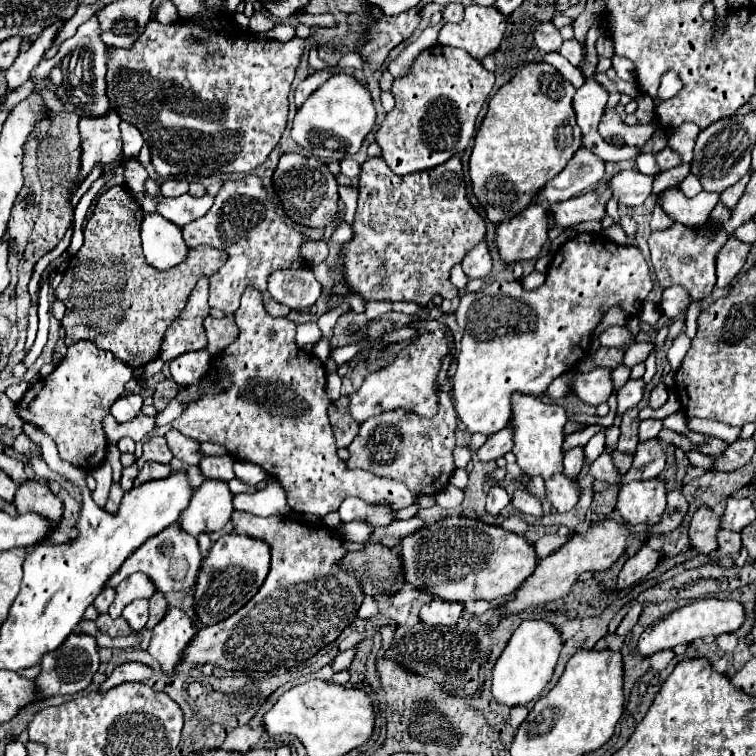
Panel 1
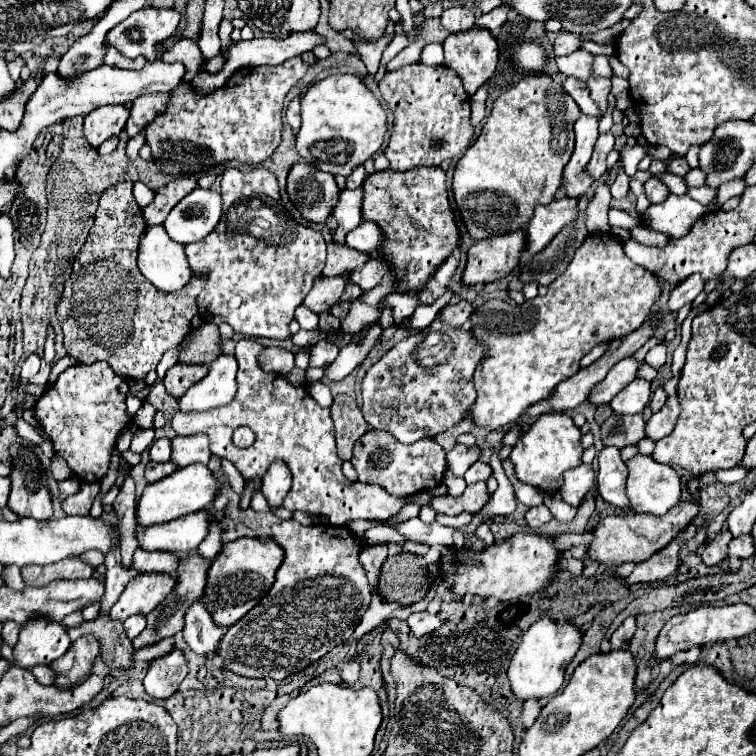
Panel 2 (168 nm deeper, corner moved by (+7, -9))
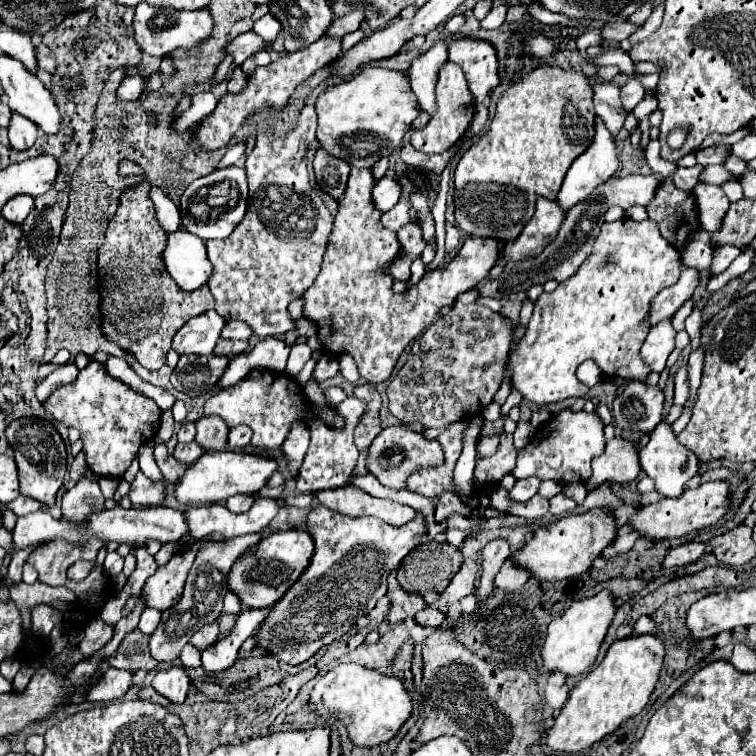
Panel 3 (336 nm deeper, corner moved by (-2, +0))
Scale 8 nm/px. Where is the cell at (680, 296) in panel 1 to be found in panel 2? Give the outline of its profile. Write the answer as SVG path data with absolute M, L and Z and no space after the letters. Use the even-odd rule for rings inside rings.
M696 274L696 276L690 276L688 280L680 282L680 284L670 292L668 310L670 310L670 312L678 312L682 306L690 304L702 290L704 290L704 280L702 280L698 274Z

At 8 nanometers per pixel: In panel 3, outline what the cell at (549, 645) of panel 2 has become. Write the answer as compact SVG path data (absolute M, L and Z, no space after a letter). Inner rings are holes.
M609 589L599 591L597 595L589 599L575 601L565 615L553 619L547 629L547 639L543 645L543 663L547 671L561 671L565 675L581 675L587 671L599 653L599 647L607 635L609 625L613 623L613 617L617 613L615 597Z

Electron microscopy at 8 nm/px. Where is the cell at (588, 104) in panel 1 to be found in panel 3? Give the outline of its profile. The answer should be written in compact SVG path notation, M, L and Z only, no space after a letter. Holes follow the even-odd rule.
M597 119L595 131L589 151L573 161L557 195L557 203L565 213L581 203L581 199L589 197L597 185L605 183L617 171L616 145L611 133L601 125L601 119Z

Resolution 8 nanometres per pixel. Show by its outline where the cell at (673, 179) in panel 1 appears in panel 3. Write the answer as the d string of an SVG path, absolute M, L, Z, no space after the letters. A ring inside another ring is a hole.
M729 157L723 167L727 167L729 171L733 171L735 177L741 177L743 171L747 169L747 161L743 161L743 159L739 159L739 157Z

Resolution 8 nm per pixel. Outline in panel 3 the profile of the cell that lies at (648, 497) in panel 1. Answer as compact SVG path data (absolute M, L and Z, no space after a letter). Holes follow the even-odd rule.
M661 421L653 429L653 433L649 435L649 443L639 449L639 459L641 459L643 471L655 481L657 491L663 493L663 497L679 497L685 489L685 483L693 475L697 475L699 463L701 463L697 459L697 455L693 455L693 451L689 451L685 445L677 443L677 435L673 433L673 429L667 421Z

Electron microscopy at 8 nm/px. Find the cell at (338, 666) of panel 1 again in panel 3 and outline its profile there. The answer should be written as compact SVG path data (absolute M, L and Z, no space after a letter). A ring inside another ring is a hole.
M395 573L389 575L389 593L391 593L391 609L389 609L387 619L391 625L397 625L399 621L407 617L415 617L415 613L427 605L421 595L403 591L395 579Z

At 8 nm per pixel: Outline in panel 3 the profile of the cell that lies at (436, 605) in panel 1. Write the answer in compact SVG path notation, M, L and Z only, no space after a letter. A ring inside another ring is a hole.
M425 607L415 615L415 621L425 627L439 627L445 621L445 615L433 607Z

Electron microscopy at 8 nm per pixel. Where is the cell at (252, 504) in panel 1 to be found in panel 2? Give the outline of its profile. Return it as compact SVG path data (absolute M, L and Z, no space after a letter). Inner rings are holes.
M274 462L274 464L268 468L268 474L266 474L262 480L264 480L264 484L262 484L262 494L264 494L266 502L268 502L268 506L270 506L272 510L280 508L284 496L286 496L288 490L290 490L290 484L292 484L290 470L286 468L284 462Z

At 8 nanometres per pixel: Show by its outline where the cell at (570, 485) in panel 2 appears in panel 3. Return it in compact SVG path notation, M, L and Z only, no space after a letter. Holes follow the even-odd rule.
M615 437L607 441L607 449L601 457L593 459L593 477L589 483L601 485L605 481L629 483L635 481L641 471L637 445L631 439Z

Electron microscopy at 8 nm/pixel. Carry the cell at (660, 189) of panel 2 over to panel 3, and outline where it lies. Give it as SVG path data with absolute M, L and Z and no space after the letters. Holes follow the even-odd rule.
M695 165L691 169L677 169L677 173L673 175L673 181L683 191L691 191L701 181L701 171L703 171L703 165Z

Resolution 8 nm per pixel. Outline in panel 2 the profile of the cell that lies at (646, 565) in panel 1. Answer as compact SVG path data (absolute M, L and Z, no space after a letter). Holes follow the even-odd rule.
M698 522L690 524L684 532L680 532L666 548L658 550L656 554L652 554L646 562L640 562L634 566L632 574L628 578L624 578L624 584L626 586L632 586L632 584L640 584L640 582L656 582L656 580L664 580L666 576L670 576L680 560L678 560L678 548L682 542L690 540L694 536L694 526Z

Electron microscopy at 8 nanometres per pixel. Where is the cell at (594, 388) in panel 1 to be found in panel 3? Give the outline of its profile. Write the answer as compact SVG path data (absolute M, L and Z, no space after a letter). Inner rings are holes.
M663 319L661 323L653 325L643 347L641 347L641 357L651 365L653 371L661 373L665 369L667 357L671 355L671 351L675 349L675 335L677 331L671 325L671 319Z

